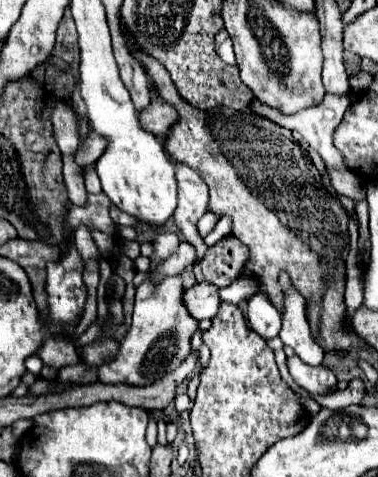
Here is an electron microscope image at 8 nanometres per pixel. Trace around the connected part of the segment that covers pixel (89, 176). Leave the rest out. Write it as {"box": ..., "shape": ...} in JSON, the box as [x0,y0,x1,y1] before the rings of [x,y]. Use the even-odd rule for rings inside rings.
{"box":[83,166,101,194],"shape":[[[93,166],[83,168],[83,178],[85,178],[85,186],[87,186],[89,194],[101,192],[101,182],[99,182],[99,176],[97,176],[97,172],[95,172]]]}

